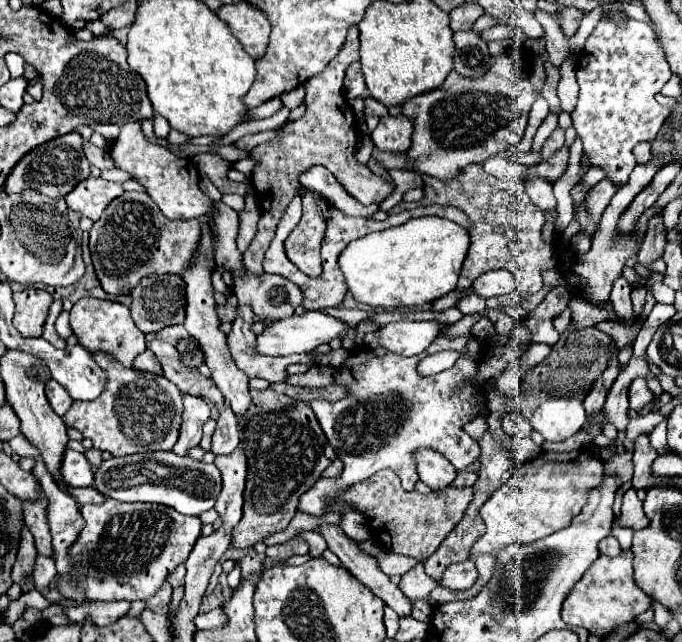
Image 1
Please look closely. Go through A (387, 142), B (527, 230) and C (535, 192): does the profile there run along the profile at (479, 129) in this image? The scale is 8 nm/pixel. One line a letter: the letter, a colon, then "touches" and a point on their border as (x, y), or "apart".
A: touches (412, 130)
B: touches (451, 178)
C: apart

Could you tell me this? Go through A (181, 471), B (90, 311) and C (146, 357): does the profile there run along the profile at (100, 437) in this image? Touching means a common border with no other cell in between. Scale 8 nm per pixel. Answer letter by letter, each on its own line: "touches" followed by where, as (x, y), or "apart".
A: touches (142, 452)
B: touches (113, 358)
C: touches (146, 372)

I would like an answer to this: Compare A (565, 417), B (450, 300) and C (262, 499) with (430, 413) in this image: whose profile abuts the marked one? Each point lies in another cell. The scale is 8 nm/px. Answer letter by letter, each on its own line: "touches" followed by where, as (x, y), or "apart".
A: apart
B: apart
C: touches (319, 423)

